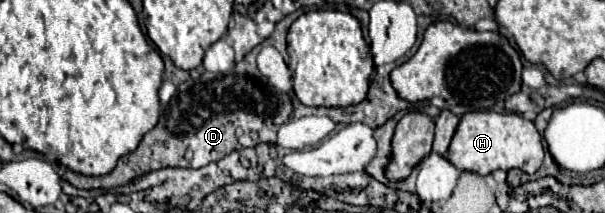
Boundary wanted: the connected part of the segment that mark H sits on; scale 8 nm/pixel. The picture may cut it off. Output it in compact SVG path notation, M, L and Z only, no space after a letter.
M467 112L465 116L461 116L459 128L447 150L447 160L451 160L455 168L481 176L491 174L495 170L511 168L519 168L527 174L533 174L539 170L543 156L545 152L541 146L541 134L533 126L533 122L513 112Z

